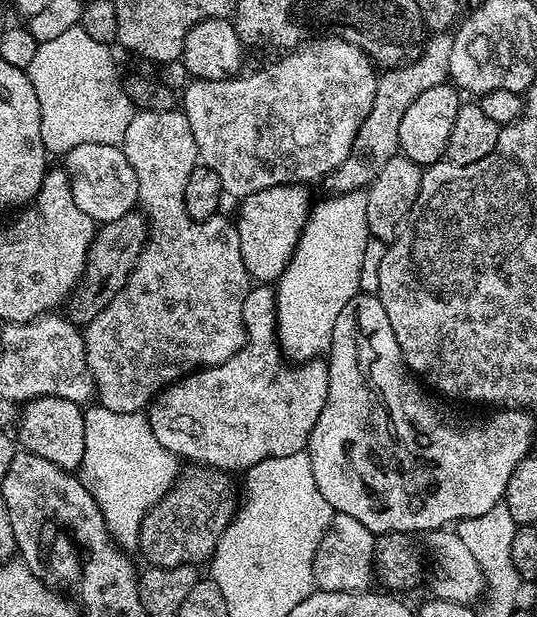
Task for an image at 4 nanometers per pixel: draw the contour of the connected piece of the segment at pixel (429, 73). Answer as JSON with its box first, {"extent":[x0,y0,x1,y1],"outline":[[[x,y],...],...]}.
{"extent":[327,32,453,194],"outline":[[[437,32],[426,41],[423,52],[418,58],[405,63],[403,66],[395,66],[386,69],[377,79],[375,90],[375,104],[371,112],[363,120],[359,132],[353,141],[353,151],[327,175],[330,191],[333,194],[346,194],[352,190],[365,190],[379,176],[383,164],[387,160],[398,157],[399,154],[399,120],[407,112],[407,108],[418,98],[419,92],[428,92],[435,88],[435,84],[443,84],[450,81],[449,65],[451,64],[451,50],[453,34],[449,32]]]}

